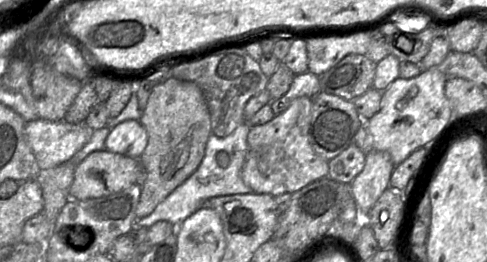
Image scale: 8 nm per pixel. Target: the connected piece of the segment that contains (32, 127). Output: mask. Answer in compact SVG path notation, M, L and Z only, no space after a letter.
M44 119L26 122L25 135L41 170L58 166L87 144L93 130L85 122L77 124Z

